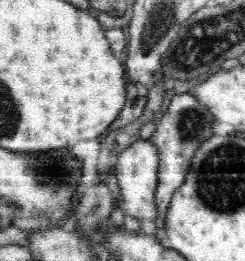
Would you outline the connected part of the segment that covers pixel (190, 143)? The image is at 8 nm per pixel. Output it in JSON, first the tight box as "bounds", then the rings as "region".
{"bounds":[148,93,215,218],"region":[[[193,93],[175,94],[168,99],[164,114],[160,122],[152,128],[148,135],[157,146],[159,157],[158,183],[156,189],[157,211],[161,218],[165,217],[175,191],[185,183],[186,175],[189,173],[190,160],[193,159],[197,147],[201,147],[203,141],[213,137],[213,123],[215,118],[210,111],[195,101]]]}

